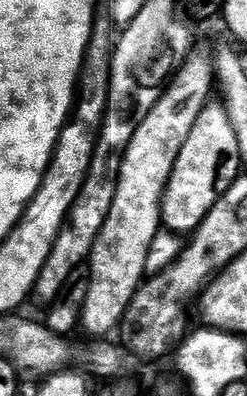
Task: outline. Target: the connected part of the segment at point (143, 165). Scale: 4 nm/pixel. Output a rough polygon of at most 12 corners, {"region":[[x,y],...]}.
{"region":[[190,54],[126,143],[90,252],[80,326],[121,325],[162,228],[162,196],[216,88]]}

